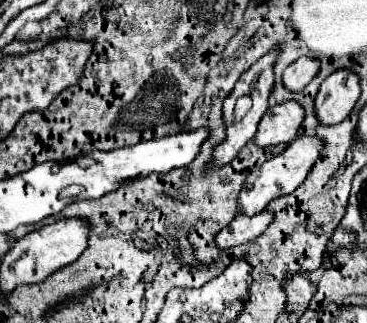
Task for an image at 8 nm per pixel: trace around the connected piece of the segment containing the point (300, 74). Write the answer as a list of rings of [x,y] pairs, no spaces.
[[[298,58],[284,70],[284,86],[290,92],[300,92],[312,78],[320,72],[320,60],[316,58]]]

